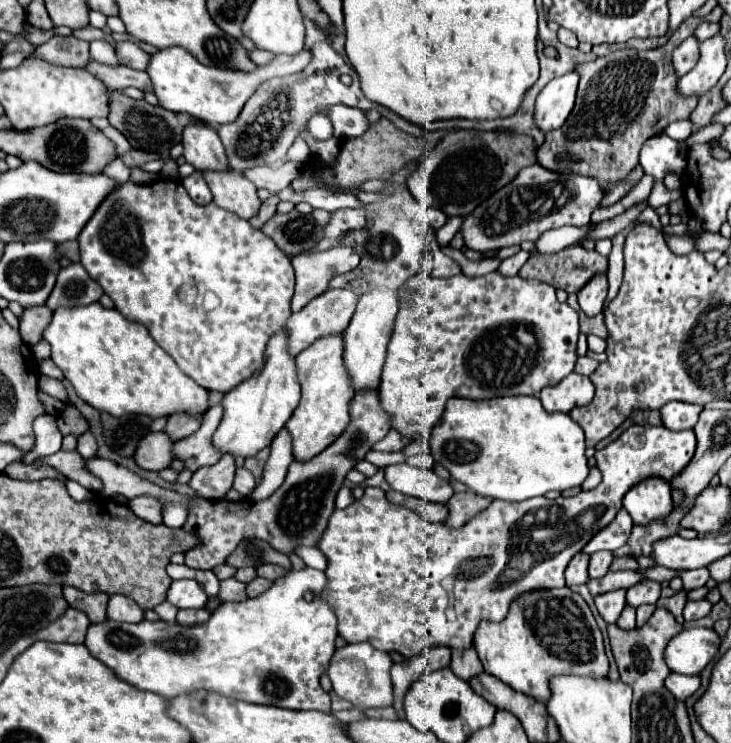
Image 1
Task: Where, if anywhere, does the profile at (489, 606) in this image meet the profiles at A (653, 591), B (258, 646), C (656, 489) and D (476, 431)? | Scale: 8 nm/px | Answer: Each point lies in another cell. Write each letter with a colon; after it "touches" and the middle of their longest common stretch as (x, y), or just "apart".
A: apart
B: touches (328, 605)
C: touches (639, 481)
D: touches (517, 501)

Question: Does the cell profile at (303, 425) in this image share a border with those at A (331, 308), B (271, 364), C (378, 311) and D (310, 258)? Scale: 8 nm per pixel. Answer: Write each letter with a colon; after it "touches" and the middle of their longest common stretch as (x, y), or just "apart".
A: touches (316, 341)
B: touches (300, 391)
C: touches (345, 366)
D: apart

